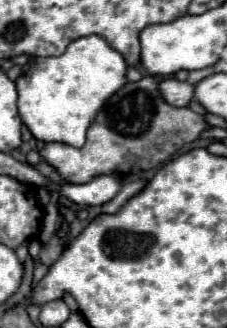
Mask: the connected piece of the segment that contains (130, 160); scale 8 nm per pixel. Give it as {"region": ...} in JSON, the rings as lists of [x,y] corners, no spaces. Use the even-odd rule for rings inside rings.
{"region":[[[145,76],[139,82],[127,82],[111,100],[101,108],[97,120],[91,124],[87,142],[81,148],[73,148],[61,142],[47,142],[39,154],[45,164],[53,166],[59,176],[73,184],[85,184],[101,174],[137,174],[157,164],[163,164],[173,156],[183,144],[199,138],[199,132],[209,128],[203,116],[189,108],[169,106],[157,88],[153,76]]]}

